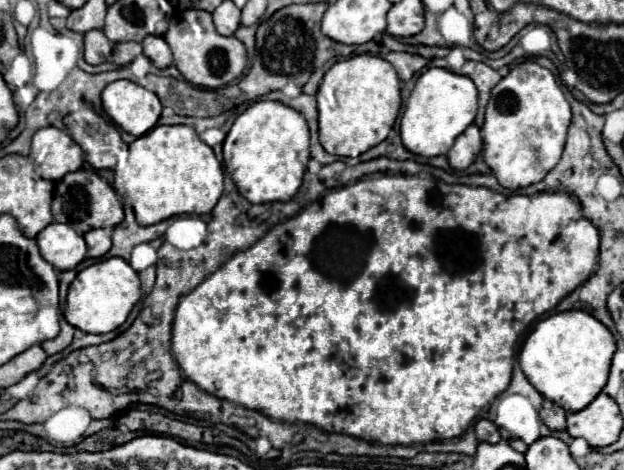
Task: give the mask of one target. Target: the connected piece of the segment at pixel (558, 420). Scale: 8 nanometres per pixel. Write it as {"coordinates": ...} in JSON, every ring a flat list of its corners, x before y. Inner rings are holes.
{"coordinates":[[544,402,544,408,540,410,540,418,542,422,550,428,550,430,566,430,566,412,556,406,554,402]]}

